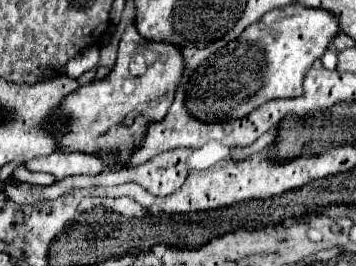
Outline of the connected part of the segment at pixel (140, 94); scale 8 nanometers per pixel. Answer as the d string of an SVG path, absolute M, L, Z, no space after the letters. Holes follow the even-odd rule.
M130 25L122 35L114 69L102 81L82 85L78 91L64 99L64 109L60 109L60 115L72 121L66 137L62 137L64 149L100 155L102 151L118 151L120 157L128 157L128 153L132 153L132 149L140 145L140 137L144 137L146 123L164 119L166 111L174 101L174 93L182 75L184 57L178 47L170 43L146 41L138 35L136 27ZM130 53L144 55L148 65L148 71L144 75L132 77L128 73Z

